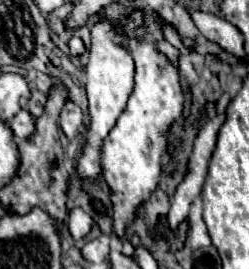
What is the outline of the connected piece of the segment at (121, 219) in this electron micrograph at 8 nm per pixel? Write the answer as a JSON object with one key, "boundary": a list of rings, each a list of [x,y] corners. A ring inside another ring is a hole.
{"boundary":[[[141,42],[131,48],[135,58],[135,90],[129,98],[129,106],[119,116],[115,128],[111,128],[103,142],[103,174],[111,186],[113,220],[117,236],[123,236],[133,214],[155,192],[161,182],[161,156],[167,146],[167,130],[171,122],[183,114],[185,92],[179,84],[179,70],[165,60],[165,56],[149,42]]]}

